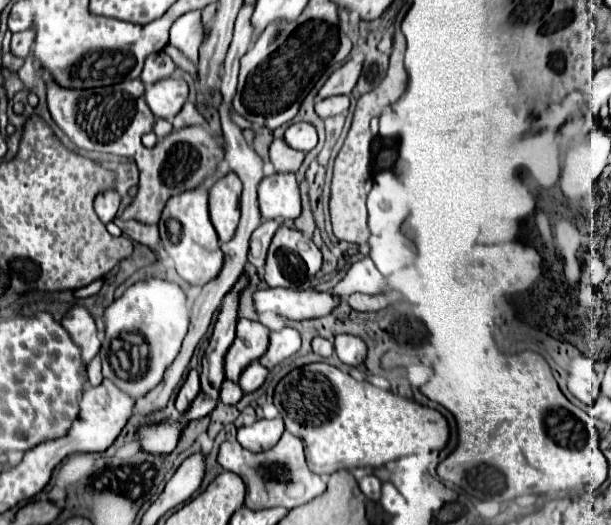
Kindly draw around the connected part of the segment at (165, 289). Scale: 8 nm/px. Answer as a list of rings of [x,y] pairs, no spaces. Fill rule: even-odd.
[[[149,278],[149,280],[141,280],[141,282],[135,282],[133,286],[129,286],[123,292],[123,296],[117,298],[105,310],[105,342],[102,343],[99,352],[102,359],[103,377],[113,381],[121,390],[127,390],[127,394],[131,394],[133,398],[145,396],[149,390],[153,390],[161,382],[165,368],[179,354],[183,338],[189,330],[189,316],[191,316],[191,304],[187,300],[187,294],[183,292],[181,286],[177,286],[173,282],[159,280],[159,278]],[[135,330],[145,334],[145,340],[149,344],[149,356],[151,356],[147,374],[141,380],[137,380],[137,386],[143,386],[143,388],[127,388],[127,382],[121,382],[109,366],[111,340],[115,340],[121,332],[135,332]]]

